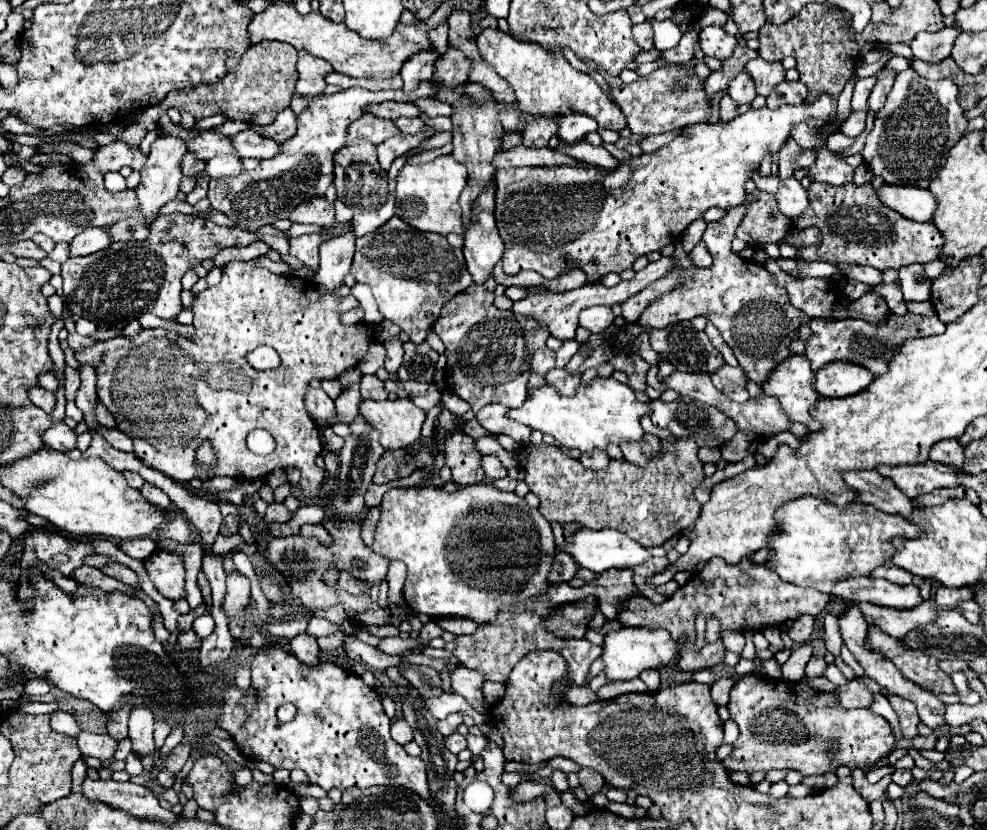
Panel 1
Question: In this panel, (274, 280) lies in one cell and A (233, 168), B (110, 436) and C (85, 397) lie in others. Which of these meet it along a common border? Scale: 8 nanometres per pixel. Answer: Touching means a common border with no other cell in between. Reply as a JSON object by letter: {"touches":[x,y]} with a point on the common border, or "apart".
{"A":"apart","B":{"touches":[128,436]},"C":{"touches":[96,378]}}

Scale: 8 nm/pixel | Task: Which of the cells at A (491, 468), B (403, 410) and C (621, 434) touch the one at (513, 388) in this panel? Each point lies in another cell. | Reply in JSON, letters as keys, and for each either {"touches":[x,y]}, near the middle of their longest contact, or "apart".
{"A":"apart","B":"apart","C":{"touches":[520,405]}}

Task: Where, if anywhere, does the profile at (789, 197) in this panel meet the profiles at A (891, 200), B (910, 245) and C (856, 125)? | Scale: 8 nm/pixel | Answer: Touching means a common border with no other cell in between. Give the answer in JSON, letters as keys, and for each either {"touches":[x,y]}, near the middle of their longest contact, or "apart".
{"A":"apart","B":{"touches":[805,208]},"C":"apart"}

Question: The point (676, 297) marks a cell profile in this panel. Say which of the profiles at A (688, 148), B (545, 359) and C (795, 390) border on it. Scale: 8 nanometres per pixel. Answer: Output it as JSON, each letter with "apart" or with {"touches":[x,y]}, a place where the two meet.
{"A":{"touches":[735,206]},"B":"apart","C":{"touches":[773,366]}}

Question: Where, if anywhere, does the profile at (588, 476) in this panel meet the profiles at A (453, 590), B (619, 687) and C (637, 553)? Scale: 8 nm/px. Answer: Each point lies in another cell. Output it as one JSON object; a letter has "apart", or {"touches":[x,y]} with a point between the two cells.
{"A":{"touches":[543,515]},"B":"apart","C":{"touches":[619,531]}}

